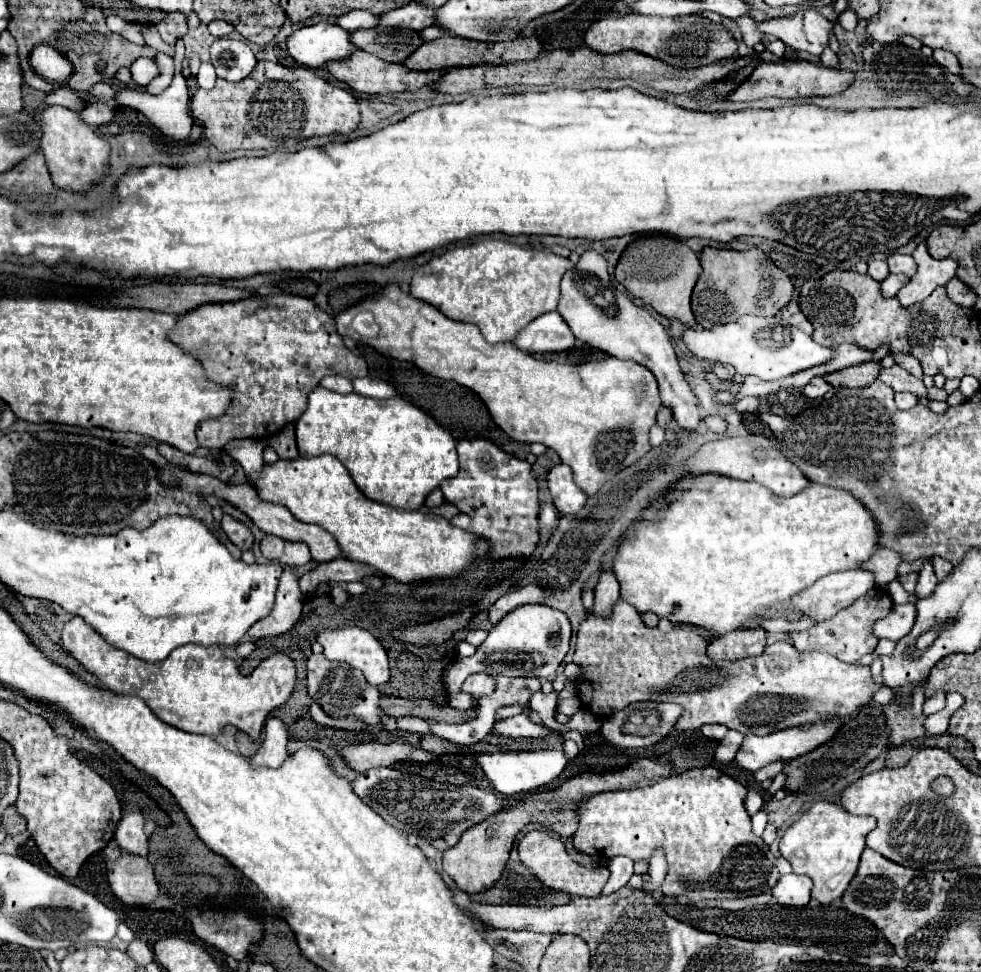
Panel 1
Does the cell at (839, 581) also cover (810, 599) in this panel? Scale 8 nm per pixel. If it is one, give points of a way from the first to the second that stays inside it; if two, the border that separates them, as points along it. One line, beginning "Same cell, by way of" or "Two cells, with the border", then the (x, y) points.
Same cell, by way of (822, 583)

